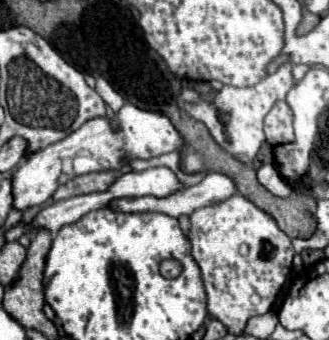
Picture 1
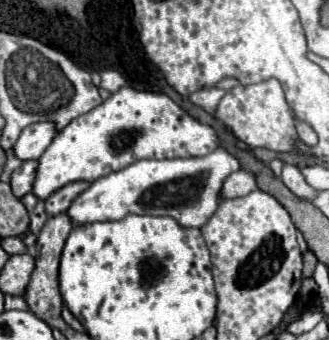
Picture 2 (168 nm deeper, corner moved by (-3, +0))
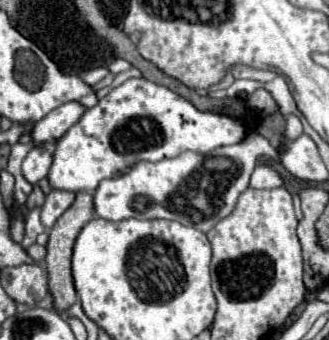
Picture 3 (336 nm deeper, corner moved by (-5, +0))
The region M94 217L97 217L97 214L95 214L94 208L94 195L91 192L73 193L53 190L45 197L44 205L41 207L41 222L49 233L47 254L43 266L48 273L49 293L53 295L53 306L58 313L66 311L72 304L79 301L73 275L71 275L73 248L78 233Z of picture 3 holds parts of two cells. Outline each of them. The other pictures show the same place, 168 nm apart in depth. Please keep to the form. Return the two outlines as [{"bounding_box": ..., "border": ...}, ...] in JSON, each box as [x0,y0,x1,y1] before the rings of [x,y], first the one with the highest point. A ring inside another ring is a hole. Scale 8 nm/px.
[{"bounding_box":[41,191,75,229],"border":[[[51,191],[45,197],[44,205],[41,207],[41,222],[46,229],[51,229],[64,214],[65,210],[75,200],[75,193],[68,191]]]},{"bounding_box":[43,192,97,313],"border":[[[78,192],[75,193],[75,200],[72,202],[72,205],[58,218],[56,224],[48,230],[49,240],[46,246],[47,254],[43,266],[48,273],[49,293],[53,295],[53,306],[58,313],[66,311],[72,304],[79,301],[74,287],[73,275],[71,275],[73,248],[78,233],[94,217],[97,217],[97,214],[95,214],[93,193]]]}]

